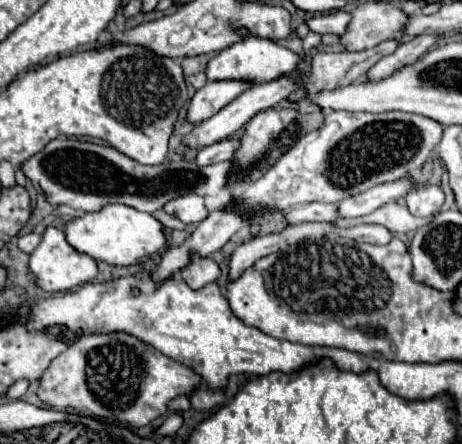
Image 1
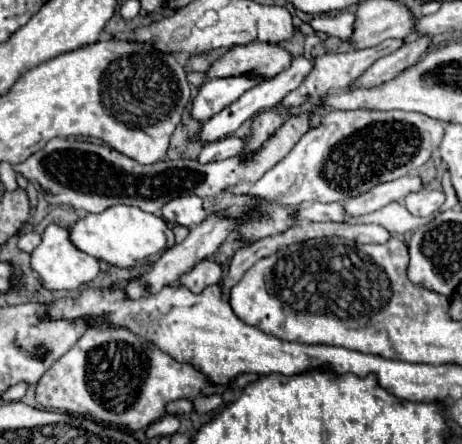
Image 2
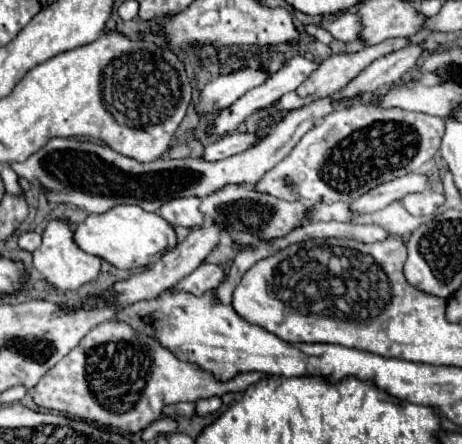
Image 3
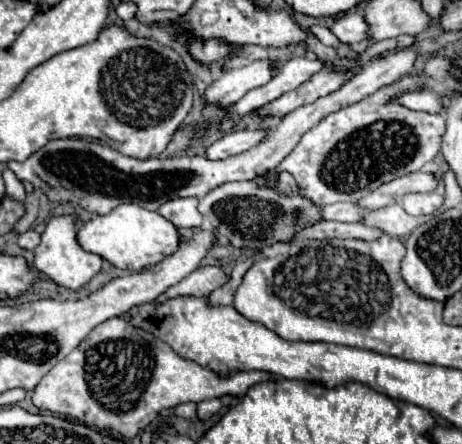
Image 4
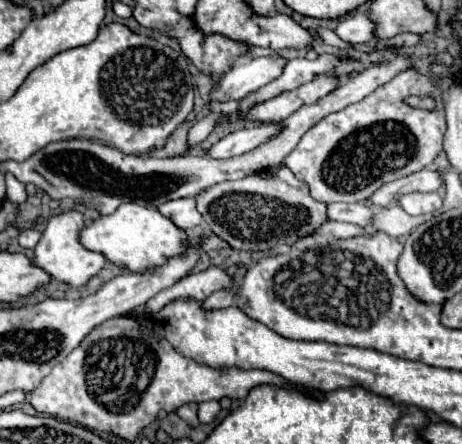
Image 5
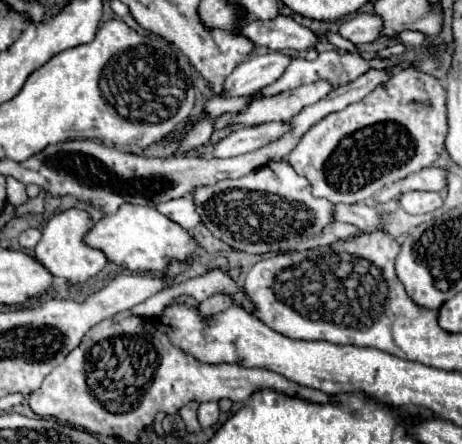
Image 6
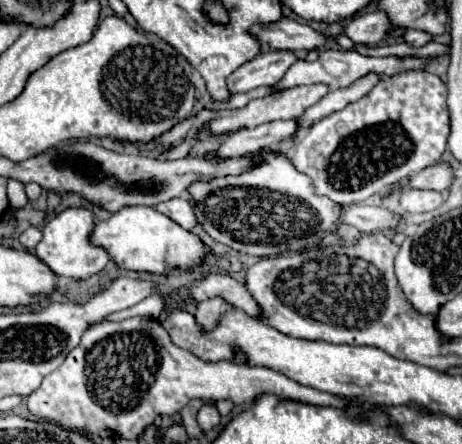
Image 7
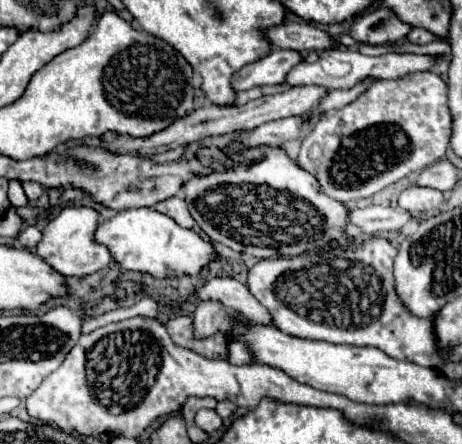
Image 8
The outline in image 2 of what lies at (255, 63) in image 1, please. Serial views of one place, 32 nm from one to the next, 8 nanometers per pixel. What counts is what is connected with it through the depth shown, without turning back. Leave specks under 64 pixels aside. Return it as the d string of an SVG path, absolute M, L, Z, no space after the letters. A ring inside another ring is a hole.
M252 40L248 44L238 44L232 46L222 58L210 64L210 74L206 76L212 78L230 78L230 76L244 76L244 74L254 74L260 80L268 80L282 70L288 70L292 66L294 56L270 42L260 42Z

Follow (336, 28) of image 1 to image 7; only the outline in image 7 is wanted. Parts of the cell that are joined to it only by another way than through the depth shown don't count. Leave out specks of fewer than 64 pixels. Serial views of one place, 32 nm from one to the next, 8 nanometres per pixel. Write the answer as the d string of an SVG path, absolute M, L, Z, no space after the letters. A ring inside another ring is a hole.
M362 12L356 14L344 28L342 34L348 36L354 44L376 44L384 38L398 38L402 36L402 28L392 28L392 24L388 24L388 18L382 12Z

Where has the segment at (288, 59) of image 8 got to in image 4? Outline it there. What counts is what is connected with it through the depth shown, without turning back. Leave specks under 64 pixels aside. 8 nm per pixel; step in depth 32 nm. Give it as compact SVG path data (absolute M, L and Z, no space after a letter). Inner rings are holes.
M256 60L256 62L244 64L240 68L224 70L206 88L204 102L210 106L226 108L226 106L238 102L248 90L264 86L276 72L278 72L278 66L270 60Z

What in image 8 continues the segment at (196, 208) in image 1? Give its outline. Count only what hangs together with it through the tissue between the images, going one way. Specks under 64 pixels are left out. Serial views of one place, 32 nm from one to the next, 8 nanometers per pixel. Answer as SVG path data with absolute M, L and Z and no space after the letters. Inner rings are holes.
M178 194L178 196L174 196L174 198L168 198L168 200L160 202L160 204L156 204L154 210L158 210L158 212L170 216L170 218L172 218L176 224L180 224L182 228L192 228L192 226L196 224L196 222L192 220L190 212L188 212L188 204L186 204L186 200L184 200L182 194Z

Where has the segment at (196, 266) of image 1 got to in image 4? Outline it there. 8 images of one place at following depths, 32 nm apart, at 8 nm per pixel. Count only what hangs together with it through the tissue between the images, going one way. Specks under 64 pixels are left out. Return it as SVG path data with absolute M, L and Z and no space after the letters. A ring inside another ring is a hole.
M202 266L196 268L196 272L192 272L190 276L186 276L184 280L180 280L180 284L168 288L162 298L174 298L174 296L208 296L212 290L220 288L224 282L228 280L228 276L224 274L224 270L220 266Z

